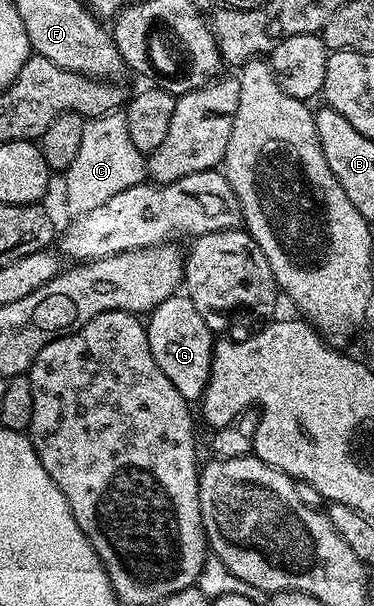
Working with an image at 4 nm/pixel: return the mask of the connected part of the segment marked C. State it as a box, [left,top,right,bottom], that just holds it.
[64,112,146,216]

